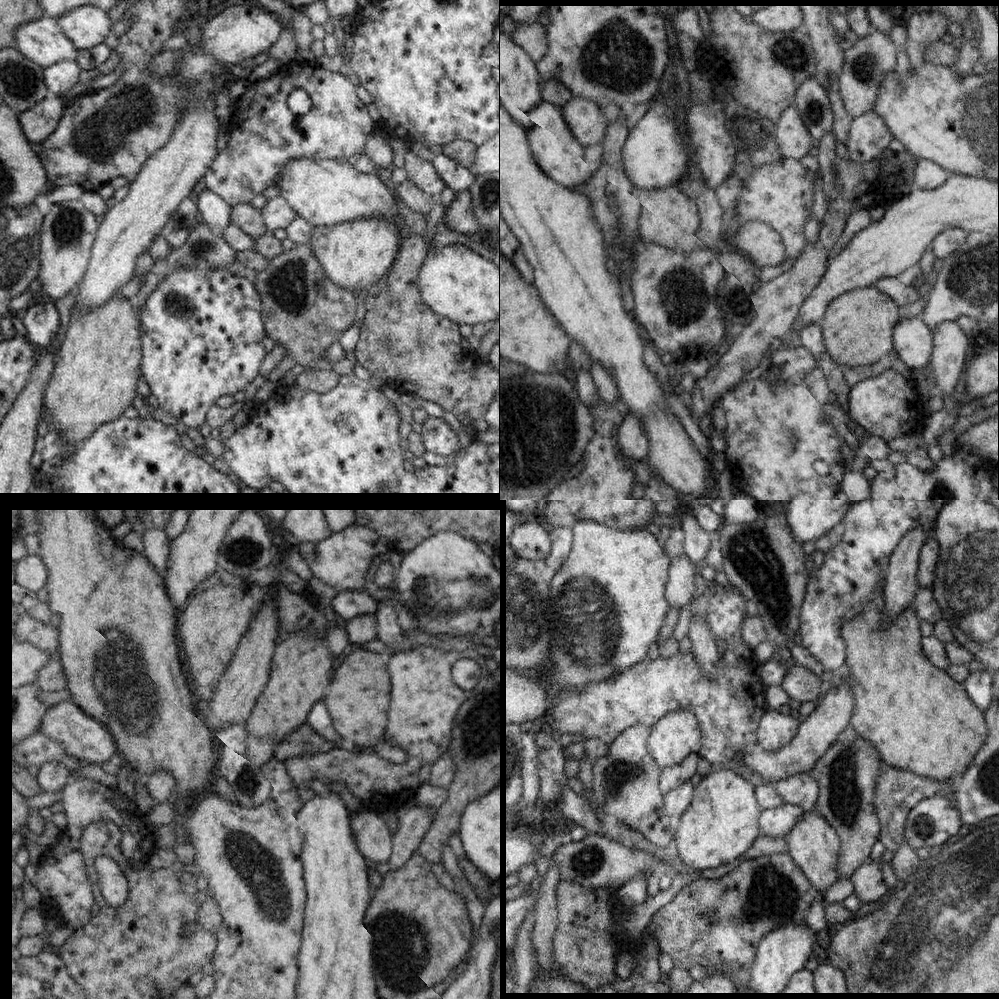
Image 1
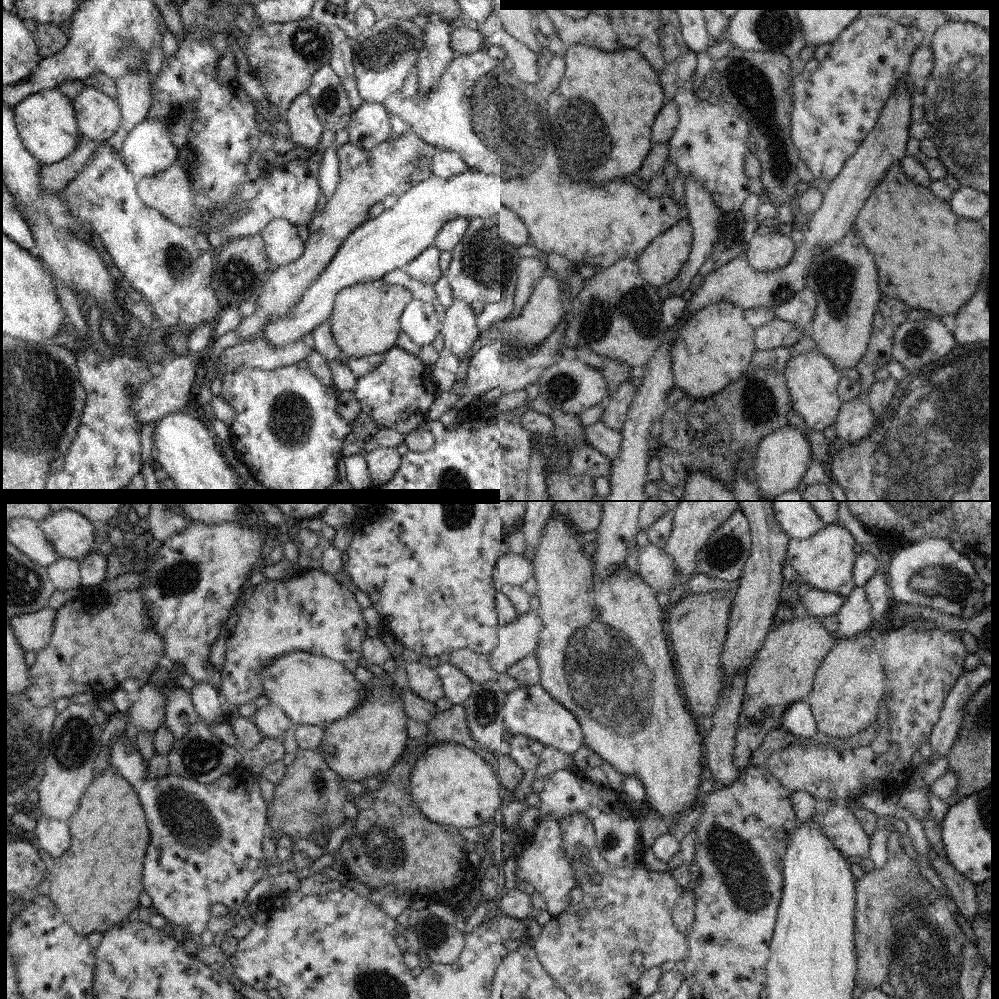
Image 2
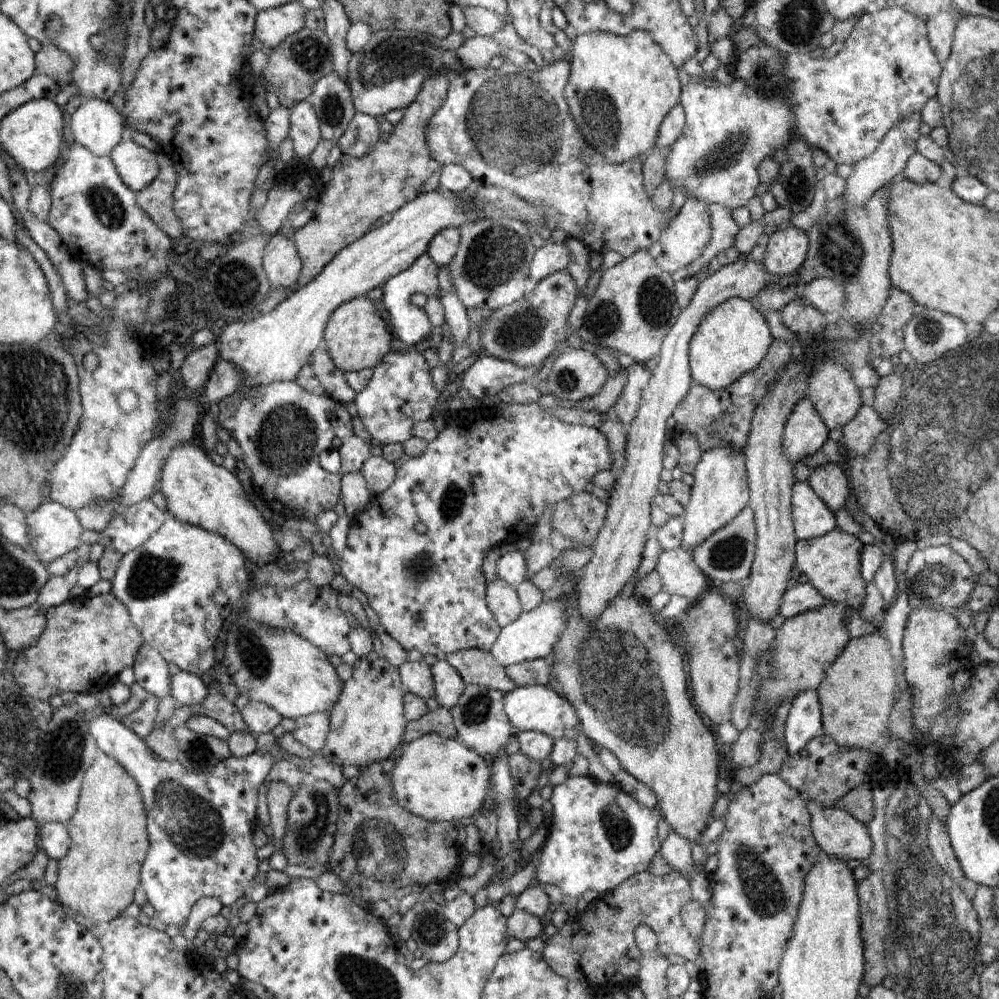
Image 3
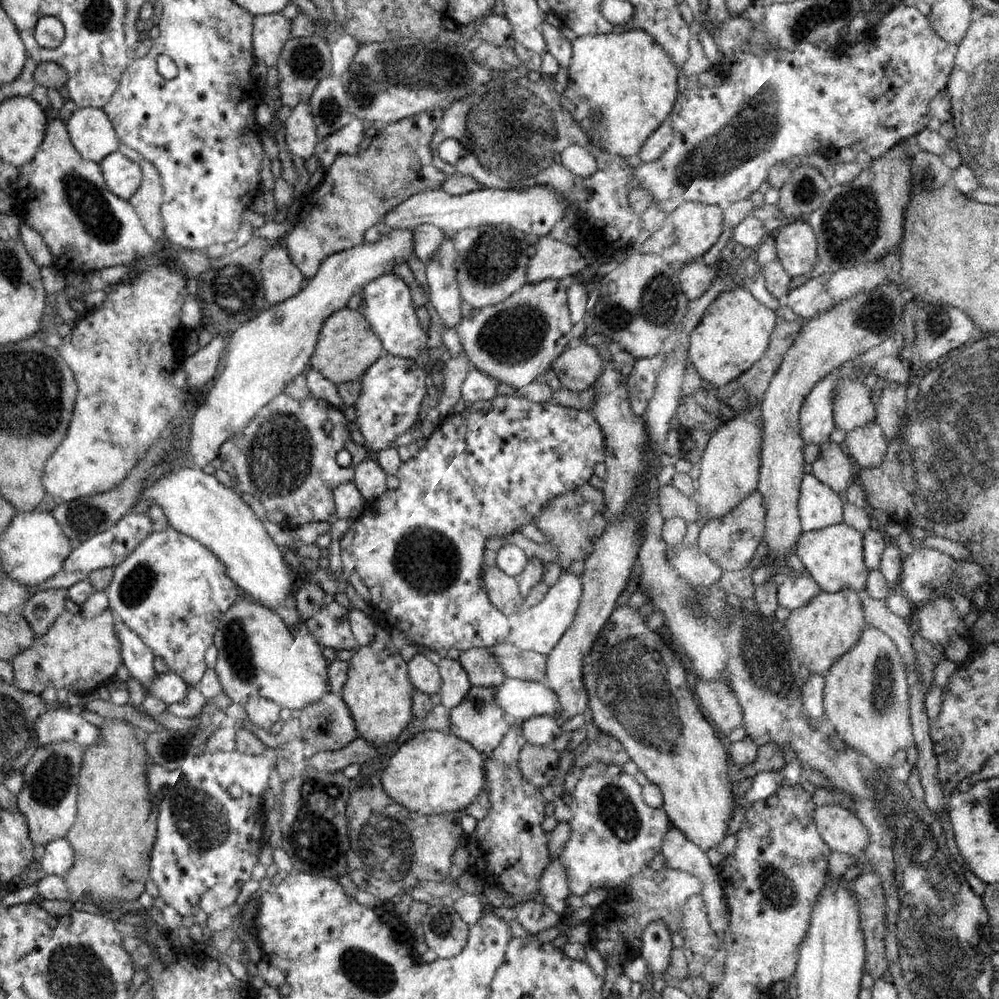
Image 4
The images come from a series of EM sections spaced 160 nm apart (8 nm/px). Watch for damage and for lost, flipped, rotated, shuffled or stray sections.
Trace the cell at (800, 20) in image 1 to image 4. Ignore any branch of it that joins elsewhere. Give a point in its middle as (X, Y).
(272, 32)

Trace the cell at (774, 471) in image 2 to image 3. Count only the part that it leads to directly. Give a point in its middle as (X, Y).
(805, 432)

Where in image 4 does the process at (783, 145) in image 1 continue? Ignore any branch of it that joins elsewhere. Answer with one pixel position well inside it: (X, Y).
(299, 131)

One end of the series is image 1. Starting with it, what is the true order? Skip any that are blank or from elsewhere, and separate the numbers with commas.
1, 2, 3, 4

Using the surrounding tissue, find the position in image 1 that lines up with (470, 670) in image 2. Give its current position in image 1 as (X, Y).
(469, 166)

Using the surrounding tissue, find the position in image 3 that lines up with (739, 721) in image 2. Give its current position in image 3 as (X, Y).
(748, 719)

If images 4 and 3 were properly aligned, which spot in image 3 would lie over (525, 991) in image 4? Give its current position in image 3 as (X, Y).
(519, 998)

